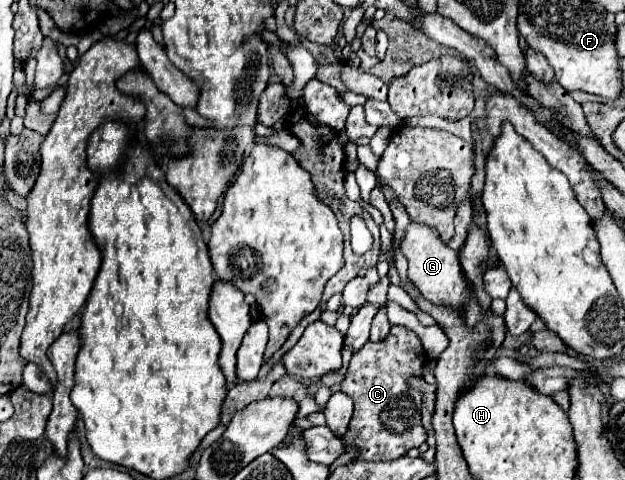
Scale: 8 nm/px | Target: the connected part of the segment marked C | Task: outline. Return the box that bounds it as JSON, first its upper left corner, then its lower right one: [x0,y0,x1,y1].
[340,326,426,460]

